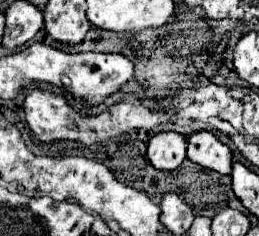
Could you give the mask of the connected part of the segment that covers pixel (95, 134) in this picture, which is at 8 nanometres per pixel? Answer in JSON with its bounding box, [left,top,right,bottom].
[23,89,149,145]

